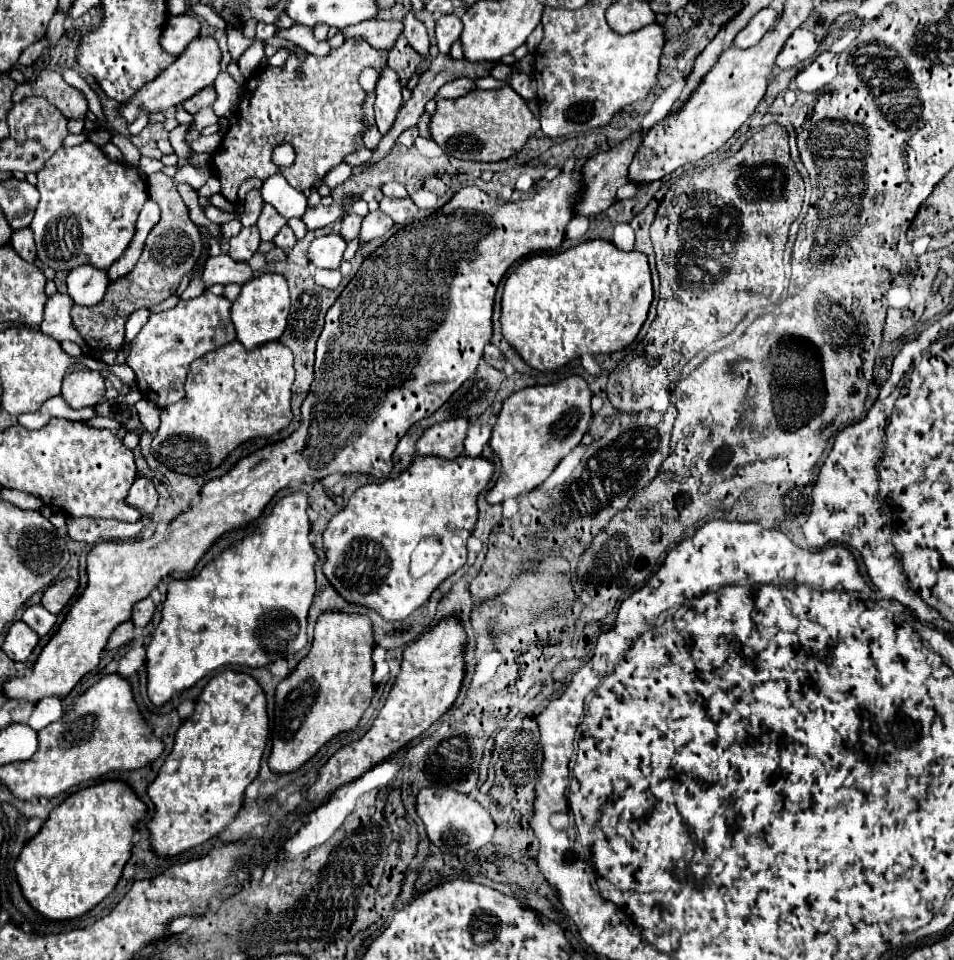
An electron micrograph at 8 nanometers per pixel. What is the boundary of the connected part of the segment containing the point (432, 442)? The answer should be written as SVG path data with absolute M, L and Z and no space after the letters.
M455 418L447 422L433 424L417 440L419 456L439 456L439 458L457 458L463 454L463 440L467 436L467 418Z

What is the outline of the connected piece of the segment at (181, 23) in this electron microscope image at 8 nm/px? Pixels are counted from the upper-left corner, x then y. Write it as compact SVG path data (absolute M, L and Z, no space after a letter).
M185 14L169 16L163 26L159 44L167 54L179 56L187 48L187 44L197 36L199 36L199 22L193 16Z

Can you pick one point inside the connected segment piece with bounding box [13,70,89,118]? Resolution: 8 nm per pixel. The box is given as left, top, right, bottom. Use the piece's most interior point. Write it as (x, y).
(49, 84)

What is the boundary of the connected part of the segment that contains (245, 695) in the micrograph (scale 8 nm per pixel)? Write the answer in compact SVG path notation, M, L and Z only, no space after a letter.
M225 670L209 680L195 702L193 716L179 726L171 754L165 758L165 764L161 766L157 778L147 788L147 796L155 804L155 814L147 822L153 854L159 854L161 858L181 854L227 828L227 824L235 818L243 804L245 788L259 774L259 762L265 750L267 732L267 698L263 694L263 688L259 688L259 684L251 676Z

